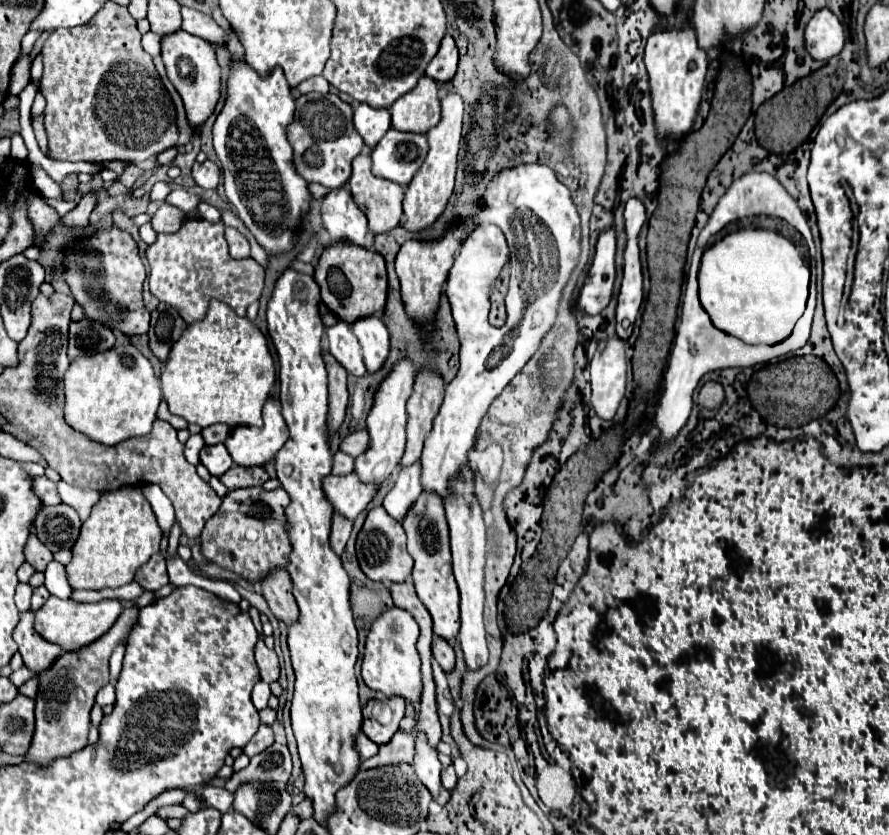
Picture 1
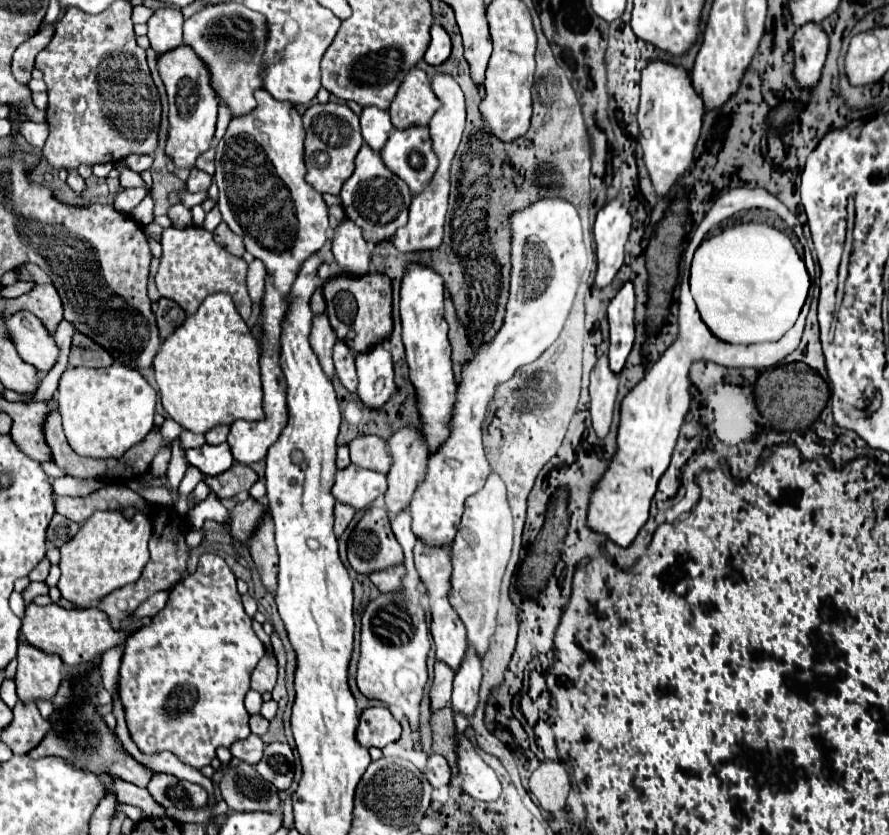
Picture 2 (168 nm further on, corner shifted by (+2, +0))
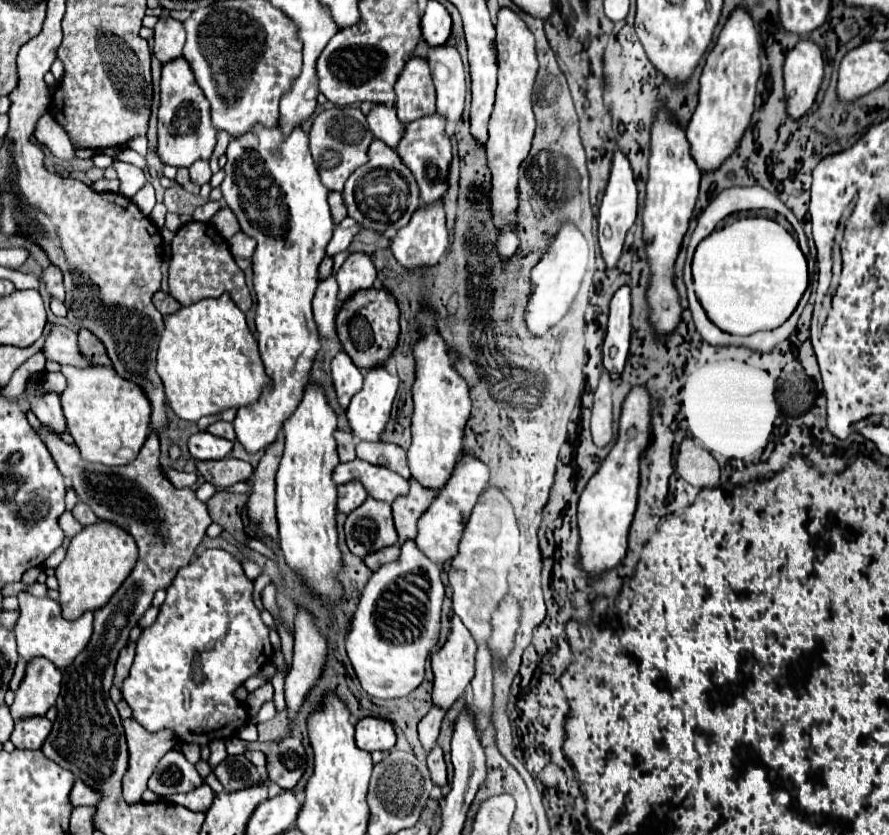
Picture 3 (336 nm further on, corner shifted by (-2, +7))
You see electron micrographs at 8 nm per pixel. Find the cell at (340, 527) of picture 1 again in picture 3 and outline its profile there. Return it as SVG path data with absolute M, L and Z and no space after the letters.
M361 482L341 484L341 486L337 486L337 494L339 494L337 496L337 510L343 514L349 514L355 508L359 508L365 502L365 498L369 496Z

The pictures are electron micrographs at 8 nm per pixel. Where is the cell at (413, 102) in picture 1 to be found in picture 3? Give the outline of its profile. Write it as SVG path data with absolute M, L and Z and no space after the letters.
M409 58L395 84L395 108L401 122L409 124L435 112L435 86L425 58Z

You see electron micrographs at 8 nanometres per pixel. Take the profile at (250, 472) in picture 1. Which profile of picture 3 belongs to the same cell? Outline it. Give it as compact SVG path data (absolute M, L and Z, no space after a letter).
M221 458L221 460L197 460L197 472L213 486L227 488L237 482L245 482L253 474L253 466L249 462L237 458Z

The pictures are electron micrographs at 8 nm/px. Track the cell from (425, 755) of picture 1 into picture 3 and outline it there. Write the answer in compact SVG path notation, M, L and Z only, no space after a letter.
M405 542L401 546L401 556L395 562L389 562L375 570L365 584L349 630L345 632L345 650L363 690L369 696L383 700L407 696L425 680L425 662L435 644L439 642L439 616L445 596L439 574L439 566L435 562L429 562L429 558L425 558L425 554L417 550L415 542Z

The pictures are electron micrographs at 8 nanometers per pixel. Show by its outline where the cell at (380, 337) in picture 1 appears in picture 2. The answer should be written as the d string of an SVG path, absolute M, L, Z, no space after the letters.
M377 343L369 347L369 351L357 353L355 361L359 375L359 399L369 407L381 407L395 391L391 353L381 343Z

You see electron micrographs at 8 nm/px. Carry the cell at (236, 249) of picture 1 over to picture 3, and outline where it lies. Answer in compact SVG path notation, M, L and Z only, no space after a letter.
M223 206L213 218L211 218L211 224L217 228L217 232L223 236L223 238L231 238L233 234L237 234L239 232L239 222L237 222L237 218L235 218L235 214L227 208L227 206Z

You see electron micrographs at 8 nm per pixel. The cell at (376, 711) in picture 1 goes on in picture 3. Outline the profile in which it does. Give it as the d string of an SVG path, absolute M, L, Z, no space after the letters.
M363 718L355 724L355 744L367 752L385 752L395 746L395 730L379 718Z

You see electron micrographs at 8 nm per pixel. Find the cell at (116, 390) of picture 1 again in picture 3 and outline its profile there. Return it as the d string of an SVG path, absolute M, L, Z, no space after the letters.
M63 366L61 372L67 378L67 388L61 394L63 414L81 458L107 466L123 466L133 462L147 440L151 418L151 406L143 396L143 390L107 366Z

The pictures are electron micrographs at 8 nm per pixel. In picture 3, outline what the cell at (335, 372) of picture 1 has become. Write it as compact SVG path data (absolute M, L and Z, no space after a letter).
M335 274L323 278L317 286L315 298L313 298L313 314L315 322L319 326L321 336L335 336L335 318L337 318L337 282Z

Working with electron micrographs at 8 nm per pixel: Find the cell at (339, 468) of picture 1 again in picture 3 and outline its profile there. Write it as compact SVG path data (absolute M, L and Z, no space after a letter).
M335 430L335 442L337 442L337 454L339 454L339 462L349 462L355 458L355 444L357 440L349 434L349 432L341 432Z

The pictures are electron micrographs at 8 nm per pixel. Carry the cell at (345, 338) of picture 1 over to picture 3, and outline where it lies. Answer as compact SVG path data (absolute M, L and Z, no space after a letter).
M339 352L331 362L331 376L333 376L333 388L337 394L339 406L347 408L351 398L363 386L363 374L345 352Z

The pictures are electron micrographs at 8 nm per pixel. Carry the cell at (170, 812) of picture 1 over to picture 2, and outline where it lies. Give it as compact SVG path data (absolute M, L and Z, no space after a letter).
M115 781L113 785L117 797L119 797L119 803L129 803L129 805L135 805L139 807L147 819L159 819L159 817L167 817L165 813L165 807L159 805L151 793L147 789L141 789L133 783L127 783L127 781Z

